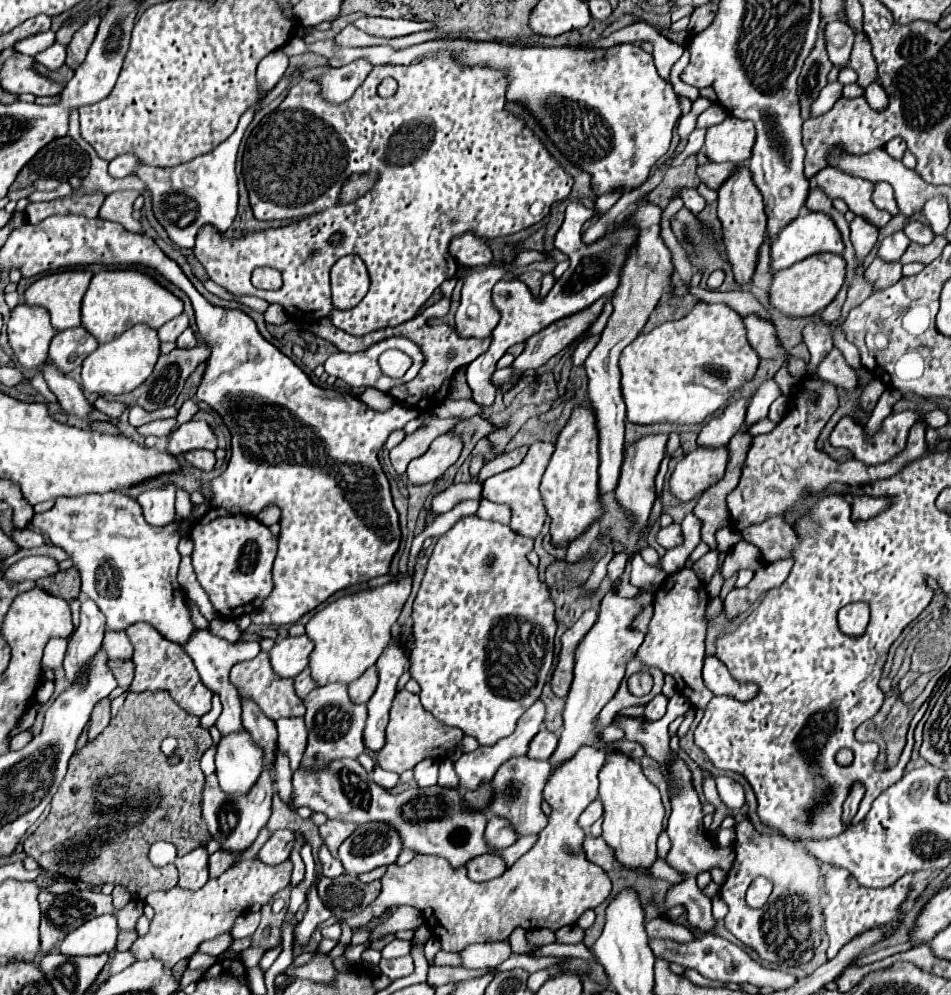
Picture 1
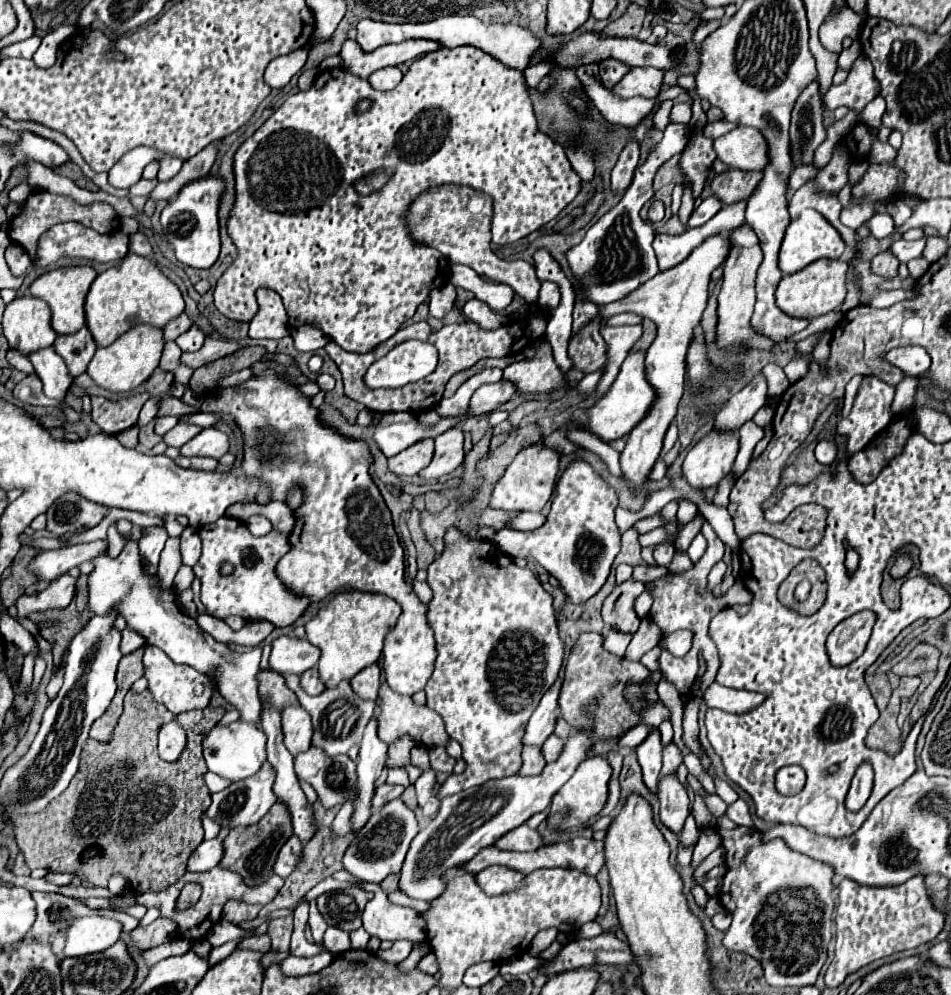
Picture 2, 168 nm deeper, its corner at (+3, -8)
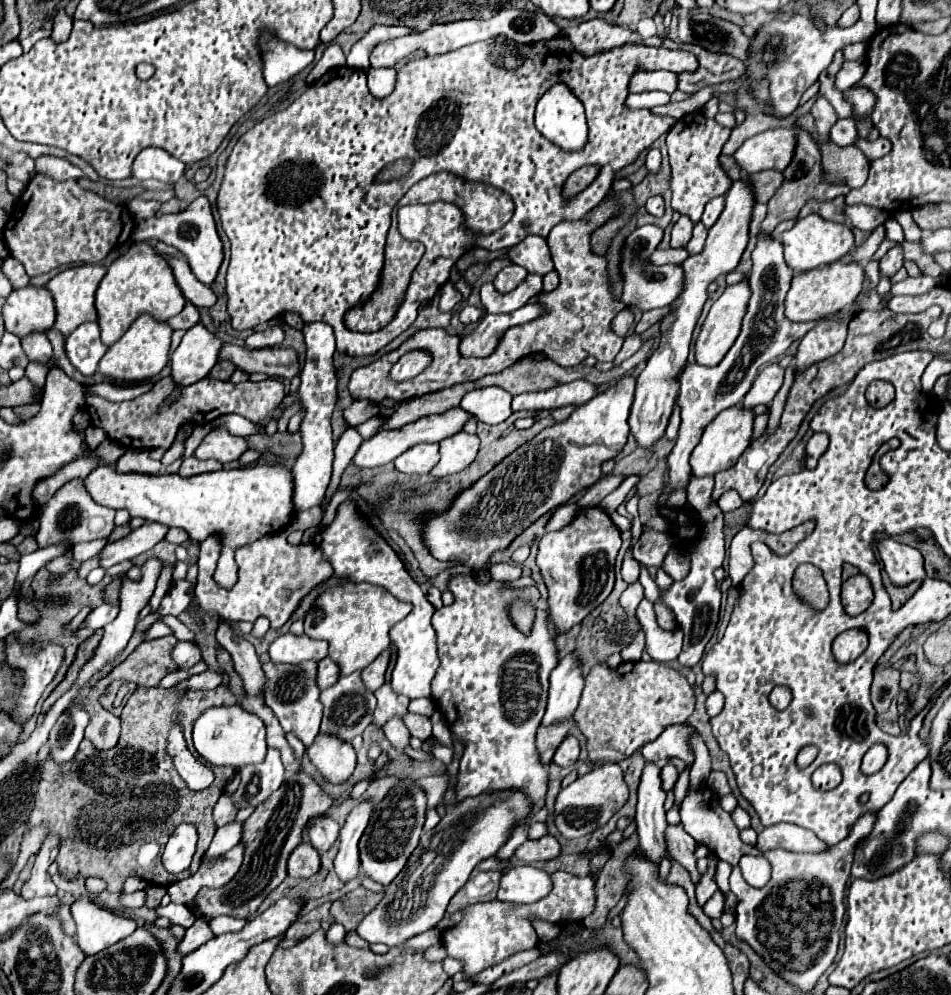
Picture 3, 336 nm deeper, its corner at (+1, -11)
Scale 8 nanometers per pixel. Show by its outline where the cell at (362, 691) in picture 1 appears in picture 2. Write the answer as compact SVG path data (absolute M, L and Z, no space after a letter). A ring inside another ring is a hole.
M378 663L368 665L366 669L362 669L362 673L356 673L356 677L352 679L352 687L362 699L376 701L378 689L380 689L380 667L378 667Z

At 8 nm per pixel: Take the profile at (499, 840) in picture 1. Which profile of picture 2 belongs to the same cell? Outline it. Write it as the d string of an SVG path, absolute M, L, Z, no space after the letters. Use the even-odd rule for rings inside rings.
M520 825L518 829L500 837L496 847L506 851L534 851L542 847L542 837L536 829L530 829L528 825Z

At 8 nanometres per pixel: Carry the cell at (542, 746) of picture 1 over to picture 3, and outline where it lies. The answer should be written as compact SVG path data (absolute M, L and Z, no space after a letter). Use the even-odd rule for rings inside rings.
M566 736L562 740L562 744L558 746L558 750L554 752L554 762L558 766L570 766L578 760L578 754L580 754L580 744L574 736Z

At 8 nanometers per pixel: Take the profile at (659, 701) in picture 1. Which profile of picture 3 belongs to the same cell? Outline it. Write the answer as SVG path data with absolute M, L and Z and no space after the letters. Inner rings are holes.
M646 762L642 772L642 782L638 788L638 842L642 852L648 852L648 860L660 862L666 844L664 844L664 828L666 828L666 810L664 810L666 792L662 788L660 766L656 762Z

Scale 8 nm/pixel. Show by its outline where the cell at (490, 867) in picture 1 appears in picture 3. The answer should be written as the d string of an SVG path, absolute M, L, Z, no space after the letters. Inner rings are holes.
M514 866L500 876L498 900L514 904L532 904L544 898L552 888L550 876L534 866Z

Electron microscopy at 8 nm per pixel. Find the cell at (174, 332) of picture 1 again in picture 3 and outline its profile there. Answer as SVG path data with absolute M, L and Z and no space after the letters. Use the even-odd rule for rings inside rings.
M190 302L184 306L184 310L178 316L174 316L174 318L168 320L168 324L172 326L172 330L188 330L188 328L192 328L198 322L200 322L198 308L194 304L190 304Z

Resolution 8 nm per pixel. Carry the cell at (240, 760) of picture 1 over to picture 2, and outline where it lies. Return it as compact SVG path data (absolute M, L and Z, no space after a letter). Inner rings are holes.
M234 721L230 725L214 725L202 739L204 759L208 769L216 775L222 775L230 781L240 781L254 775L266 761L266 735L256 723Z

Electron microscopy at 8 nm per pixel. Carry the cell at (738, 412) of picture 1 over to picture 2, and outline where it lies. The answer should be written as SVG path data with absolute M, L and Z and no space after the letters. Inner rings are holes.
M760 371L758 375L754 375L754 379L742 391L738 391L734 397L730 397L726 401L726 405L718 411L716 429L720 429L720 431L740 429L740 425L750 421L754 417L754 413L762 405L766 405L766 399L768 399L768 385L766 385L764 373Z

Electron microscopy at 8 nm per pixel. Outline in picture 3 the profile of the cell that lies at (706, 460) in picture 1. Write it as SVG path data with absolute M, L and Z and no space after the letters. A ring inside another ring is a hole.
M732 406L724 412L720 412L718 420L712 420L712 426L708 426L702 434L702 440L698 446L692 450L690 456L690 466L694 476L714 476L716 472L728 470L740 454L750 446L752 442L752 424L754 424L754 412L752 410L742 410L740 406Z

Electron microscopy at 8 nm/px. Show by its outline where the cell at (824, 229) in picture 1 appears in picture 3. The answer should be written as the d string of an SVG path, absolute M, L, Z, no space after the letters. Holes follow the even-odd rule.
M808 214L806 218L800 218L794 228L782 234L782 244L784 244L786 264L792 270L800 272L800 270L812 270L822 264L832 264L842 256L846 256L854 248L854 234L852 228L846 224L824 220L820 214Z

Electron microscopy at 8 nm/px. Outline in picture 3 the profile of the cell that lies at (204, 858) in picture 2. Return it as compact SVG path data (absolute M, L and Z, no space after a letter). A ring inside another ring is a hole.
M230 822L222 828L216 830L214 834L214 840L210 844L210 848L206 850L204 858L216 858L216 856L224 856L230 848L234 848L238 842L240 842L240 828L242 828L242 822Z

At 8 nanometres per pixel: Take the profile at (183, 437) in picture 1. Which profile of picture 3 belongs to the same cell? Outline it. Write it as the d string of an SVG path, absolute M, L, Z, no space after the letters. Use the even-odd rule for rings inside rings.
M216 428L216 430L210 430L210 434L202 440L202 444L196 448L194 456L198 460L214 458L222 464L228 464L228 462L238 460L244 450L246 450L246 440L244 438L232 436L226 430Z

